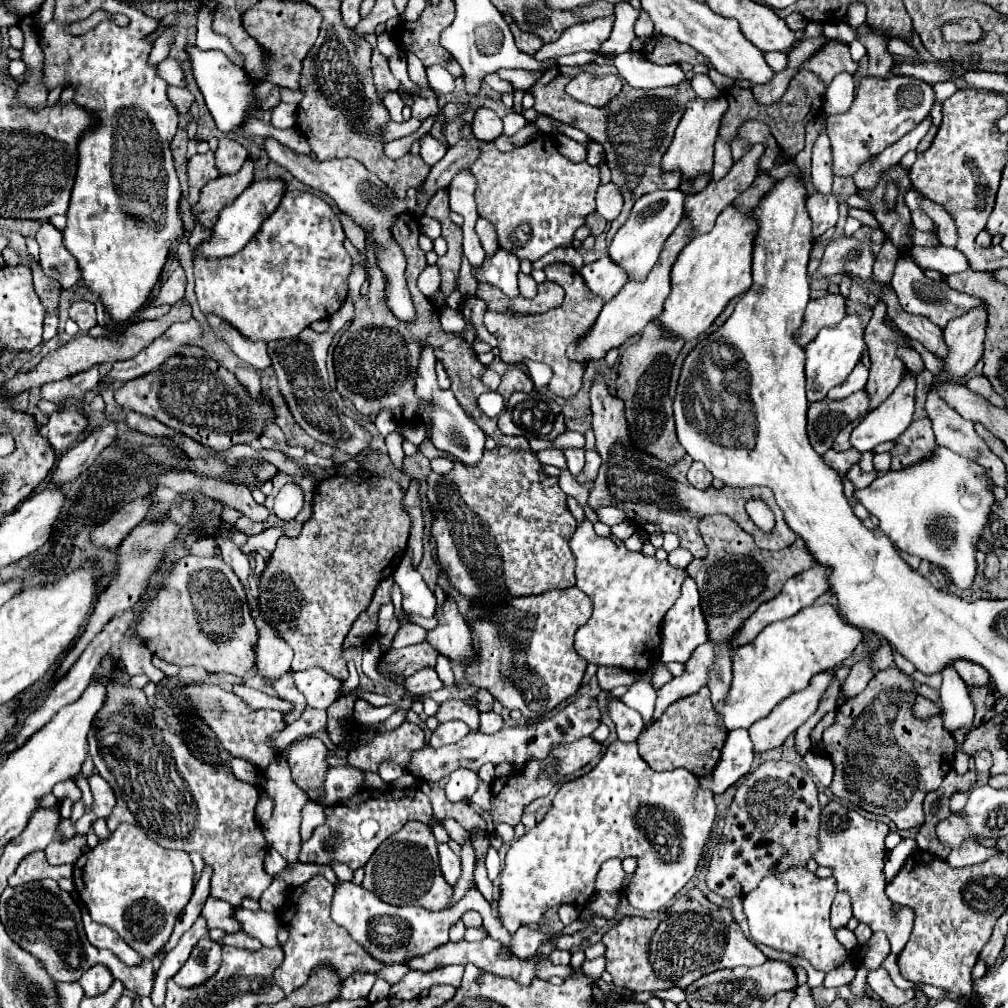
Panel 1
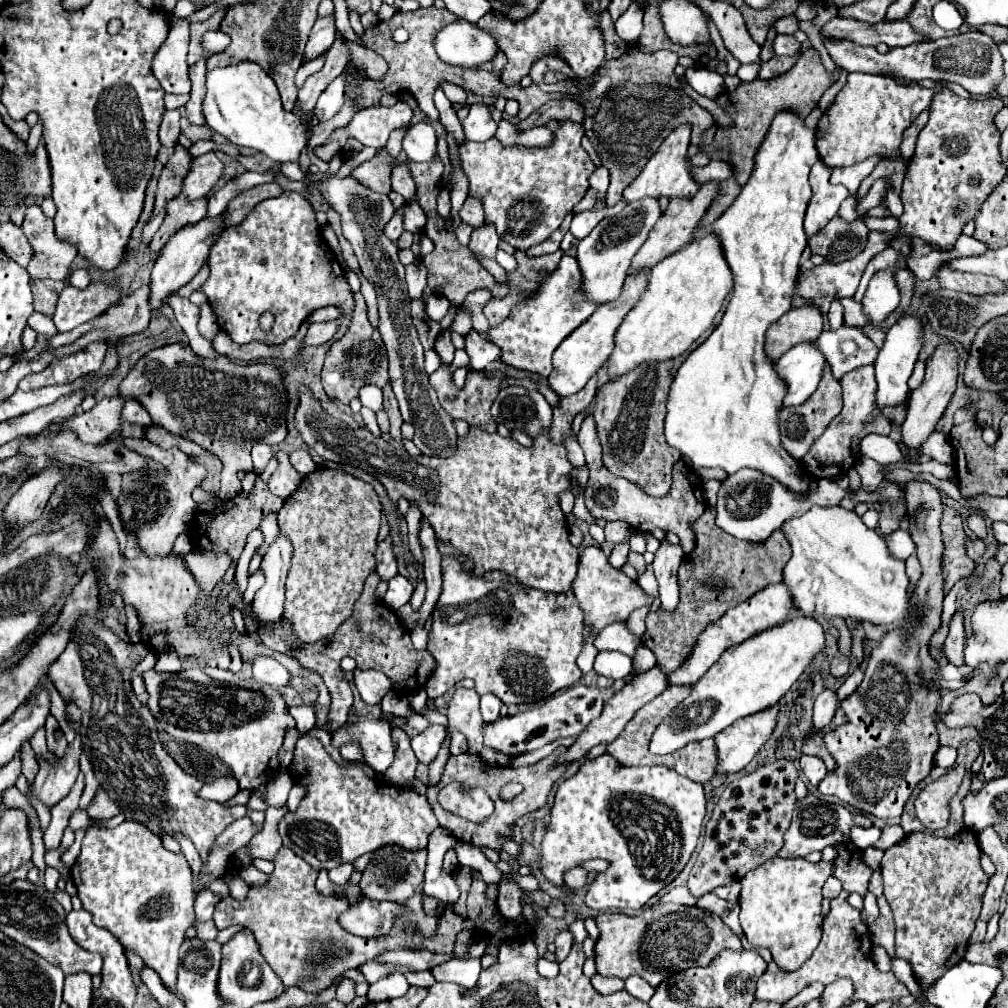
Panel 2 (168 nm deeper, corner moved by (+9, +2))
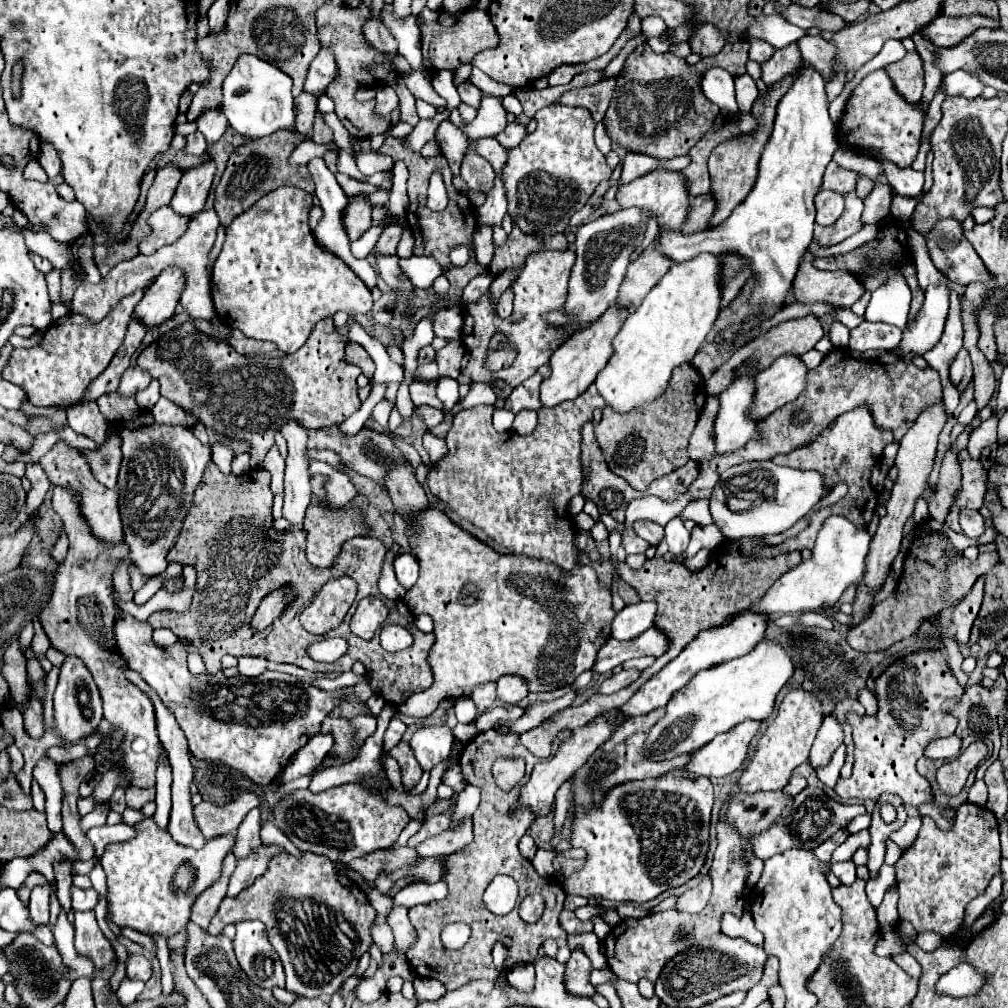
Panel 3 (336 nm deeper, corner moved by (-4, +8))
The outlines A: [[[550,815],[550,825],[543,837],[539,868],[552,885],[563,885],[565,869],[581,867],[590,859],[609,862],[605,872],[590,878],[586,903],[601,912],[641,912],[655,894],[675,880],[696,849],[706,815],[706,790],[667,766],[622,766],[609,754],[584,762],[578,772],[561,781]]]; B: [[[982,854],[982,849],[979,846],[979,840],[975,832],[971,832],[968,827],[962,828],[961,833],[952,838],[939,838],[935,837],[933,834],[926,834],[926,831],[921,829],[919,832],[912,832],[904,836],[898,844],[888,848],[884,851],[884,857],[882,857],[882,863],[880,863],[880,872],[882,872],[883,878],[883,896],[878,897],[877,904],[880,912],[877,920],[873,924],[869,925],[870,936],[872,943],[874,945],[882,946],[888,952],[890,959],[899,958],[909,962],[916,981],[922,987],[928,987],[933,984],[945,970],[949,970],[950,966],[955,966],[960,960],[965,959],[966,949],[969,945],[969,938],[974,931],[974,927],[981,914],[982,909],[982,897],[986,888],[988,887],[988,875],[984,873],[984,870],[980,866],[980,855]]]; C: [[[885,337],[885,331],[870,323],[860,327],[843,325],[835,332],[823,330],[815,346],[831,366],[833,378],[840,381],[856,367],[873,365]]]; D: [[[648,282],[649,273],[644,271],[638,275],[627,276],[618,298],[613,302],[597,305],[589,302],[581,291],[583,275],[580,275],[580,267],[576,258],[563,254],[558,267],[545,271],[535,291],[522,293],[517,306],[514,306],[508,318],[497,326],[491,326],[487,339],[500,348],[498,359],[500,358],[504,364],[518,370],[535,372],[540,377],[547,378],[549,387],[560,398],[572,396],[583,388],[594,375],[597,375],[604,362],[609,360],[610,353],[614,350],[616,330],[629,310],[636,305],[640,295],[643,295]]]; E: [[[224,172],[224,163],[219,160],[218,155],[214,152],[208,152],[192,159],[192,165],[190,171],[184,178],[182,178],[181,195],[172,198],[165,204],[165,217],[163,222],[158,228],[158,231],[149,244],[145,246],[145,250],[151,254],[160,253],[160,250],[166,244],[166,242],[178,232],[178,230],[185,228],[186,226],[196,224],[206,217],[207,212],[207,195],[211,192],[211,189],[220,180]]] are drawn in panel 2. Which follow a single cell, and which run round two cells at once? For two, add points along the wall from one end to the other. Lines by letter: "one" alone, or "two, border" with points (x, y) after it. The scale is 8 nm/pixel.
A: one
B: two, border (883, 896), (892, 914), (894, 952), (897, 956)
C: two, border (858, 328), (869, 338), (879, 349)
D: two, border (597, 305), (590, 315), (555, 348), (551, 356), (551, 371), (547, 377)
E: two, border (181, 195), (189, 200), (206, 197)

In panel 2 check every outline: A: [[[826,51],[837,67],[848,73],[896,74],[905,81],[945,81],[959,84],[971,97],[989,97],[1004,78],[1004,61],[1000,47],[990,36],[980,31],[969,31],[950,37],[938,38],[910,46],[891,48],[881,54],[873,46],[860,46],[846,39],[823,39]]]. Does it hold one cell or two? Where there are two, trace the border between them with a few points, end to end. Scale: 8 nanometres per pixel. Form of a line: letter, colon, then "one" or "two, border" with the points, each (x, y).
A: one

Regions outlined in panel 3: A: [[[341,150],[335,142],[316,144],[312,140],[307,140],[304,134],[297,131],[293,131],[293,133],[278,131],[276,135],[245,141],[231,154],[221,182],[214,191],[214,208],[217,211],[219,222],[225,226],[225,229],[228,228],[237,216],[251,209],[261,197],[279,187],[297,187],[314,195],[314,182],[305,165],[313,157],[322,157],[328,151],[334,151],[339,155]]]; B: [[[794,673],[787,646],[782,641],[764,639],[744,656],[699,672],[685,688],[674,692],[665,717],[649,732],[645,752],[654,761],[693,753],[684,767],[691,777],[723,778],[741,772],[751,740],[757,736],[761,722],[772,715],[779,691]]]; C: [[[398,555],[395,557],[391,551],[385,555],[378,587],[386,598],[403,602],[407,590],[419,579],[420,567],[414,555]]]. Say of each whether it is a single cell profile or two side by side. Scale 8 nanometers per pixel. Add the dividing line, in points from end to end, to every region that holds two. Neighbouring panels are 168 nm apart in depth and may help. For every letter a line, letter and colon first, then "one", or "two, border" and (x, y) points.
A: two, border (305, 139), (291, 152), (287, 161), (292, 166), (304, 168)
B: two, border (762, 720), (744, 719), (727, 731), (718, 734), (693, 753)
C: two, border (394, 556), (393, 571), (395, 577), (406, 590)

